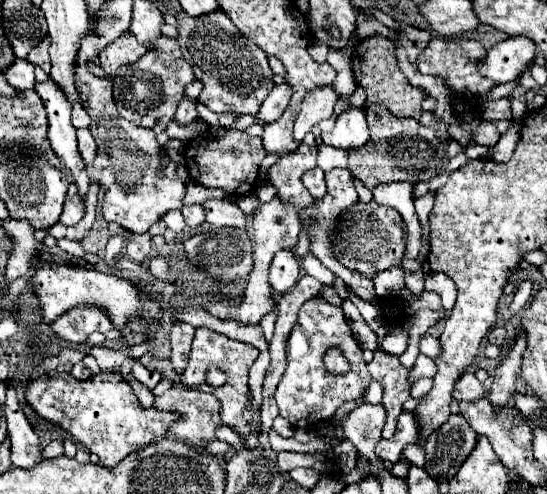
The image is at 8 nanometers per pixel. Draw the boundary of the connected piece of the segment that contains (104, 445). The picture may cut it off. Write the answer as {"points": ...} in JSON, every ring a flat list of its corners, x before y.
{"points":[[70,372,42,376,24,386,24,396,38,418,72,434,88,452,98,454,102,466,116,466,124,456,166,438,170,424,178,418,178,412,142,408,120,374,96,374,88,380,78,380]]}

